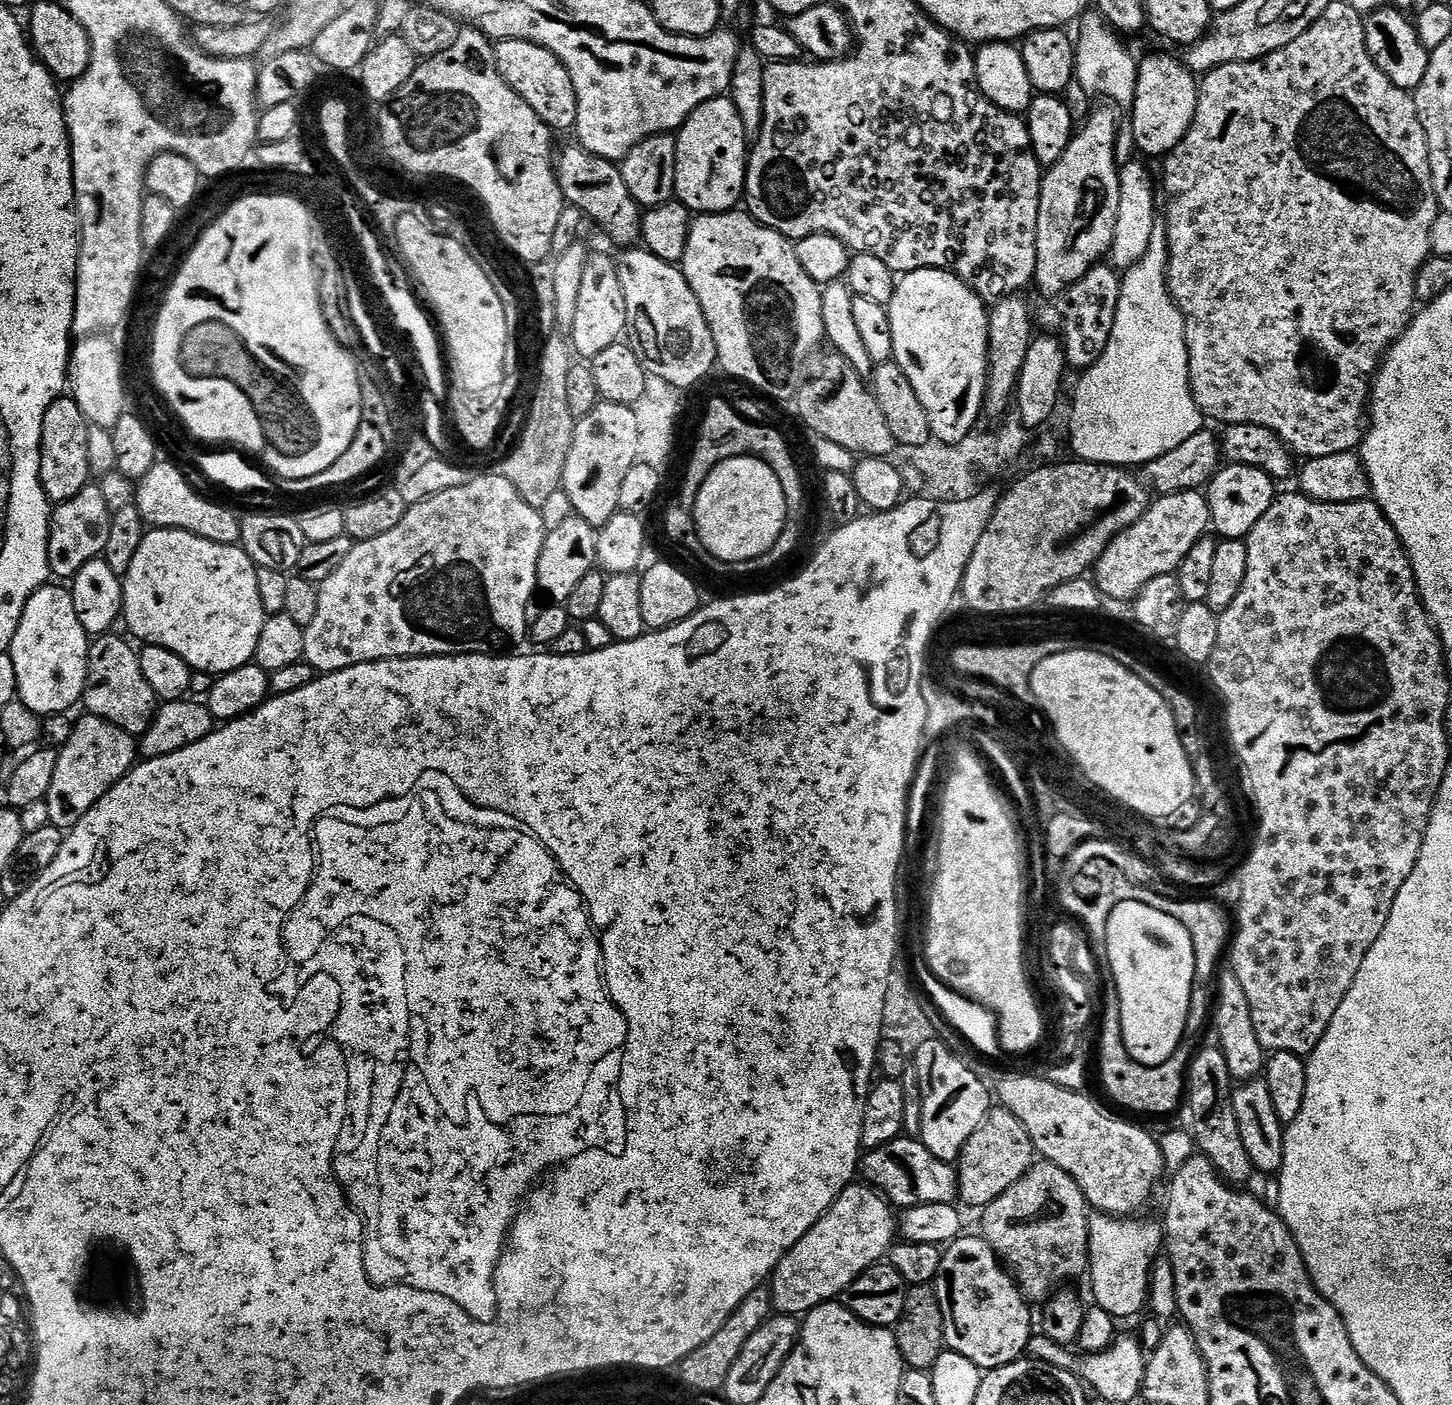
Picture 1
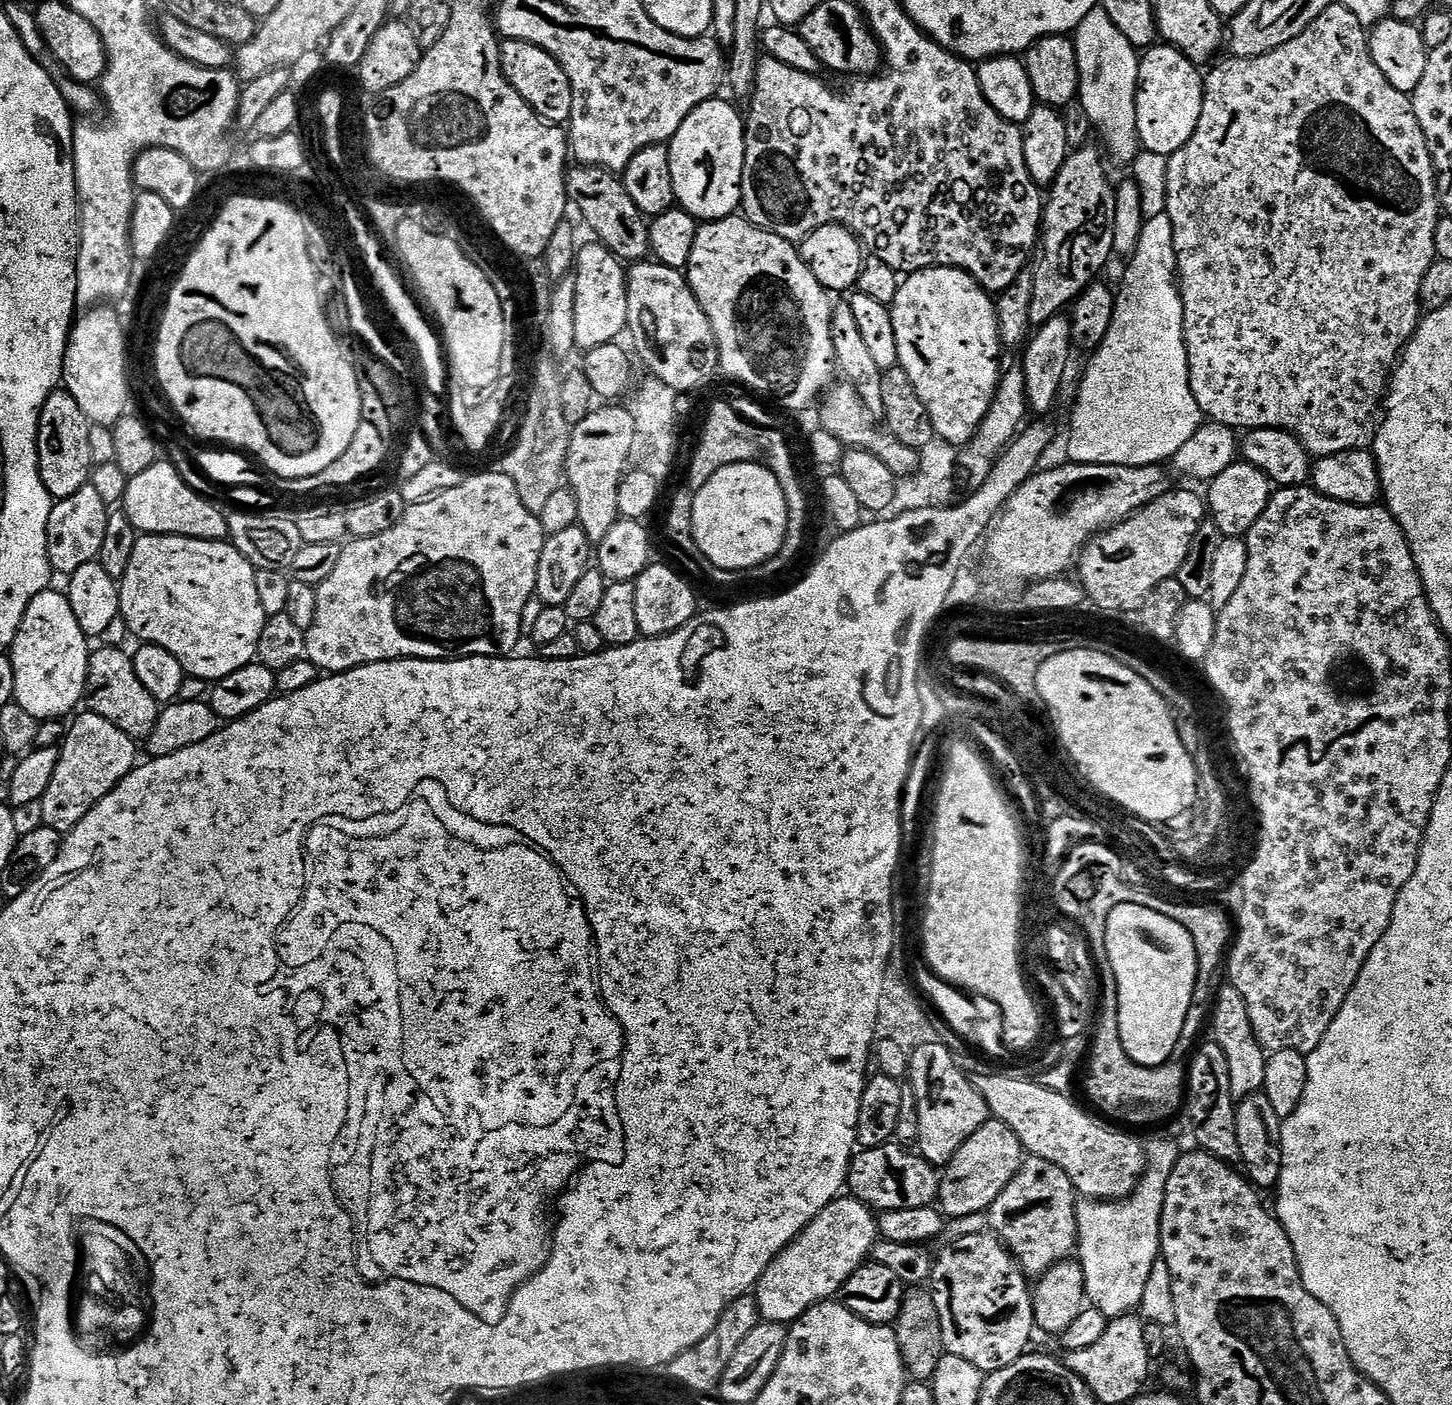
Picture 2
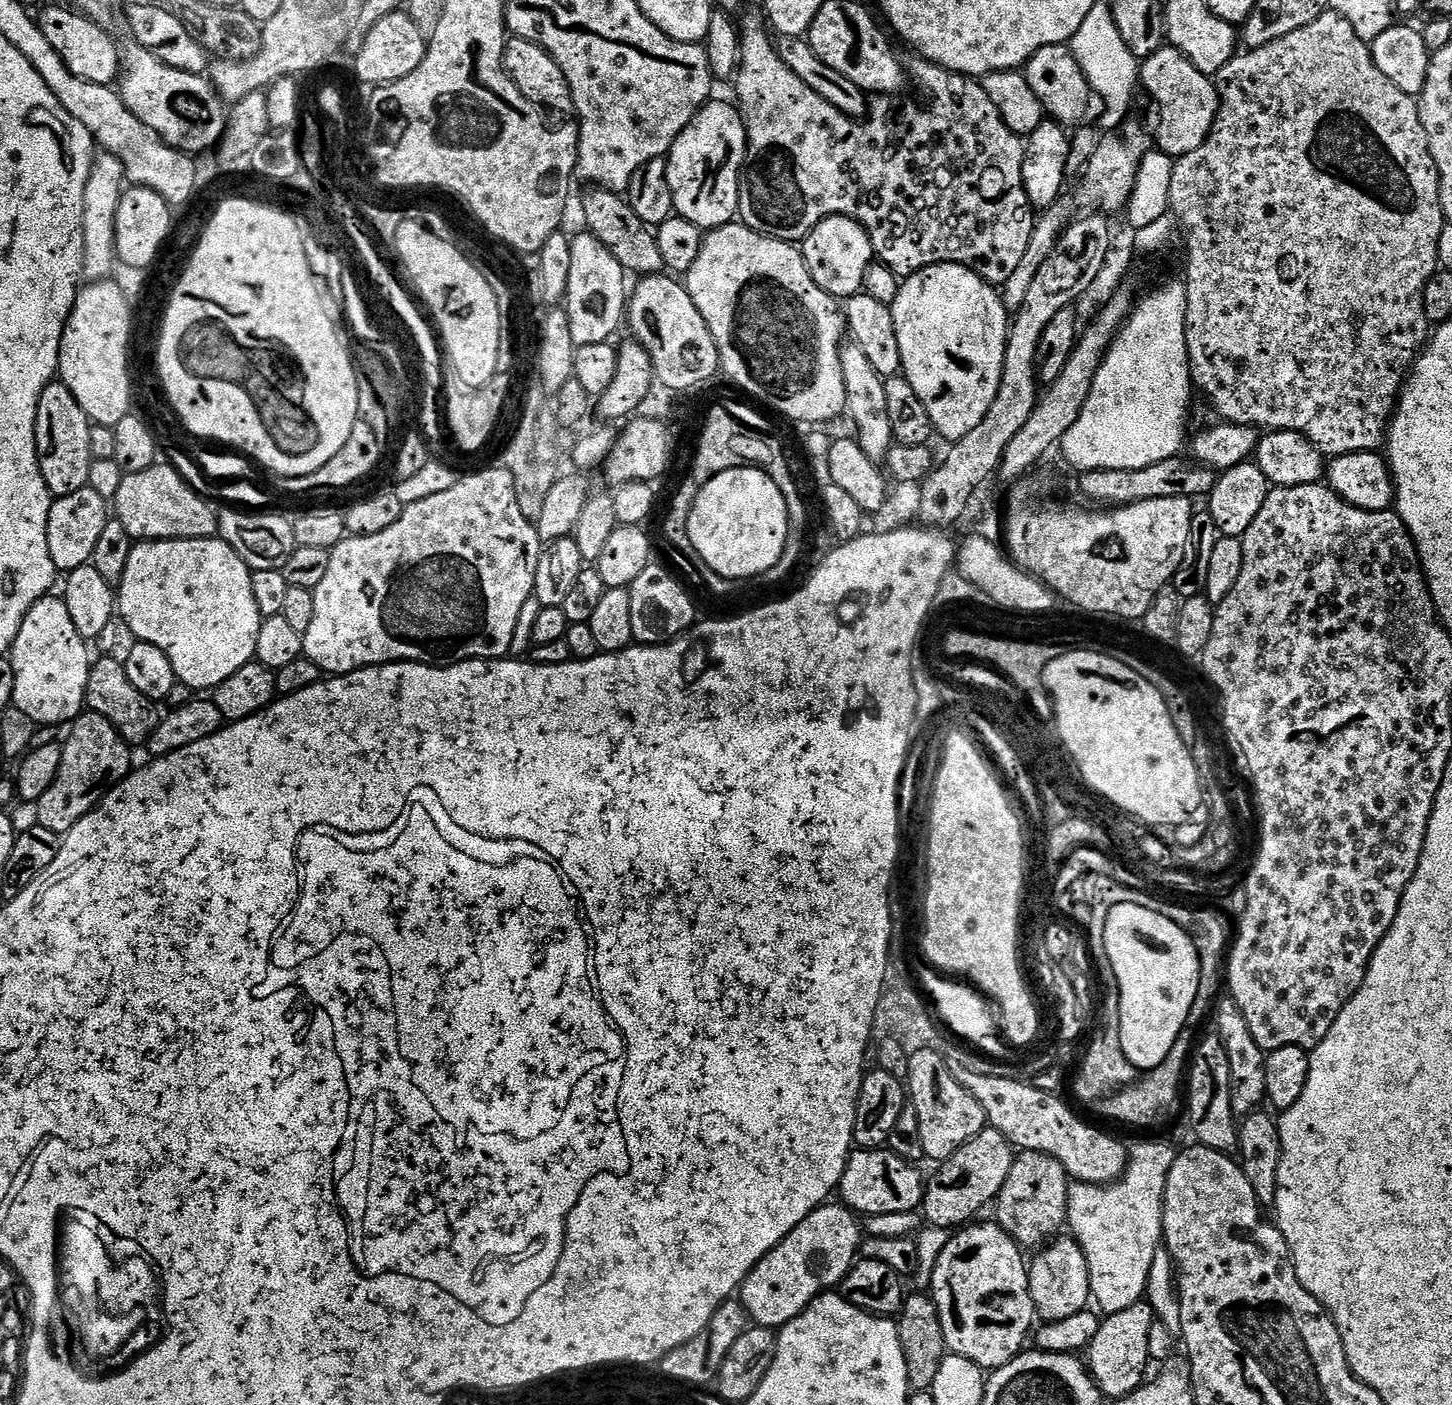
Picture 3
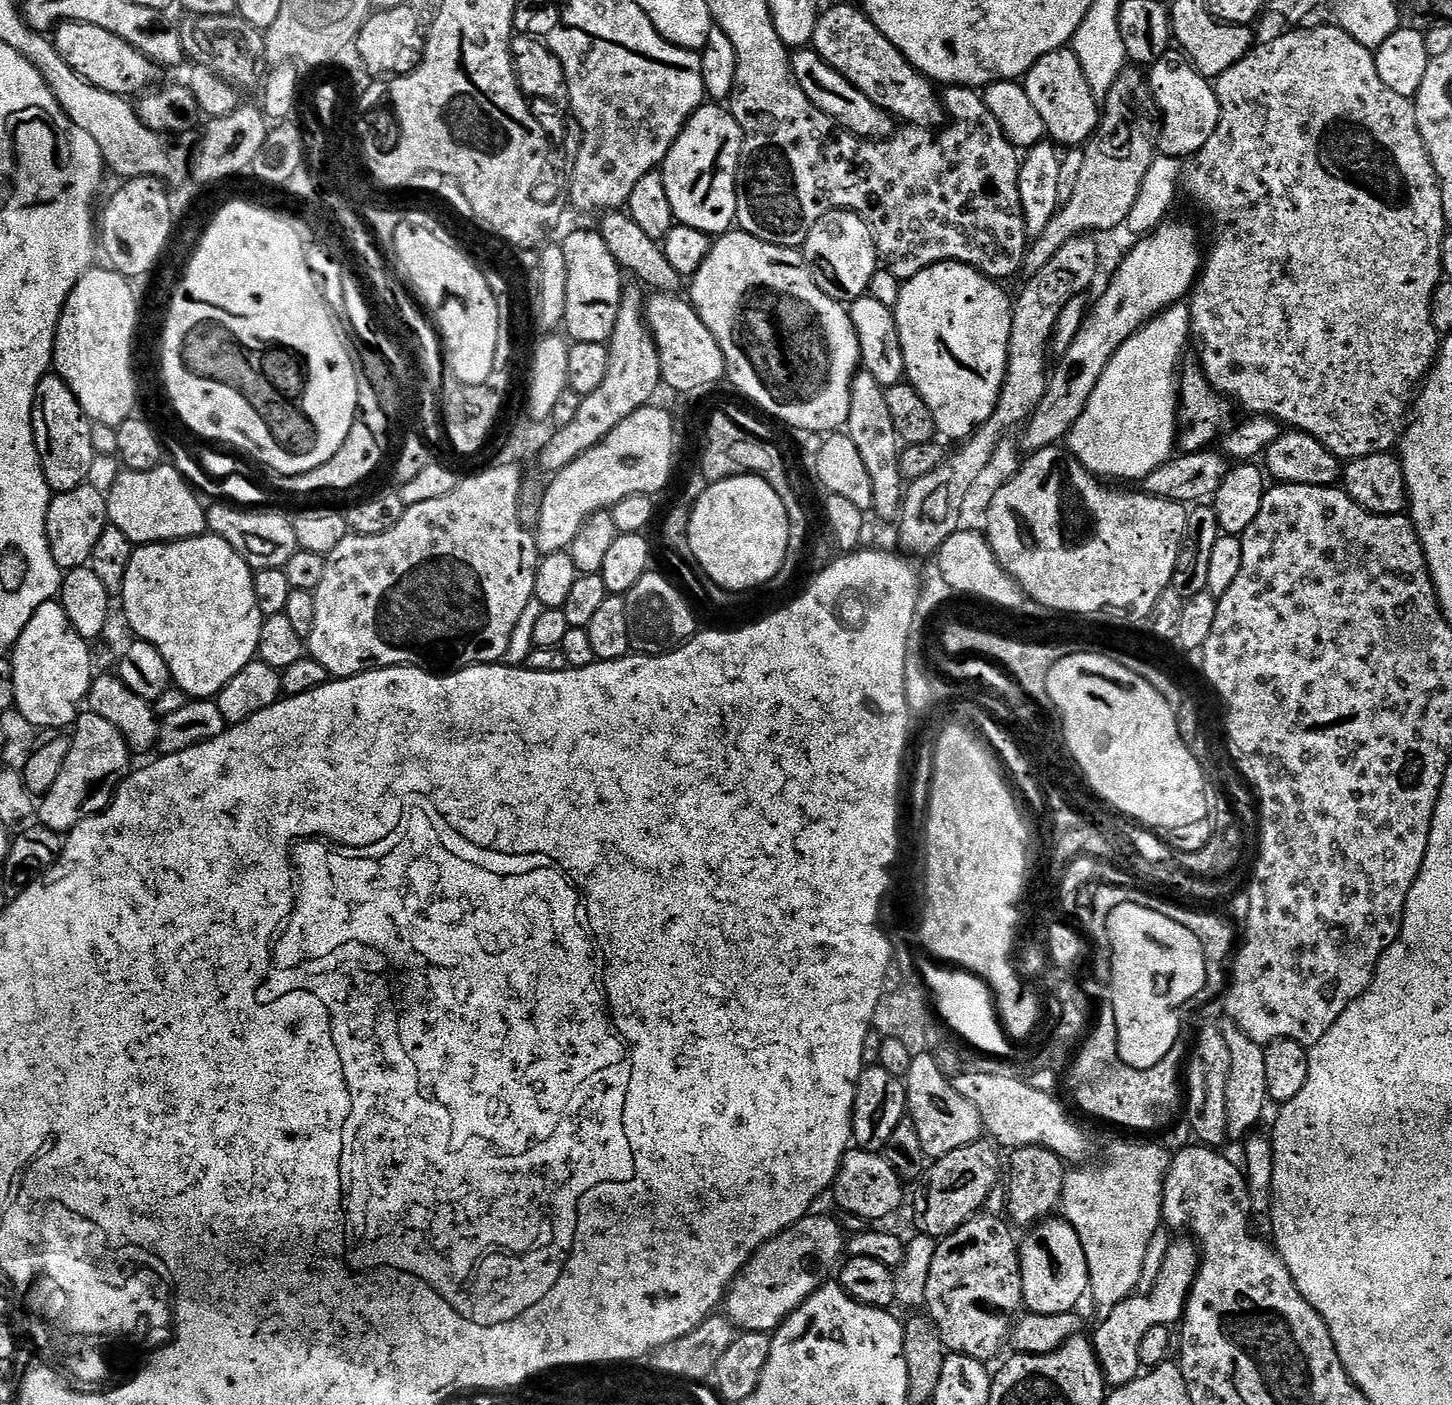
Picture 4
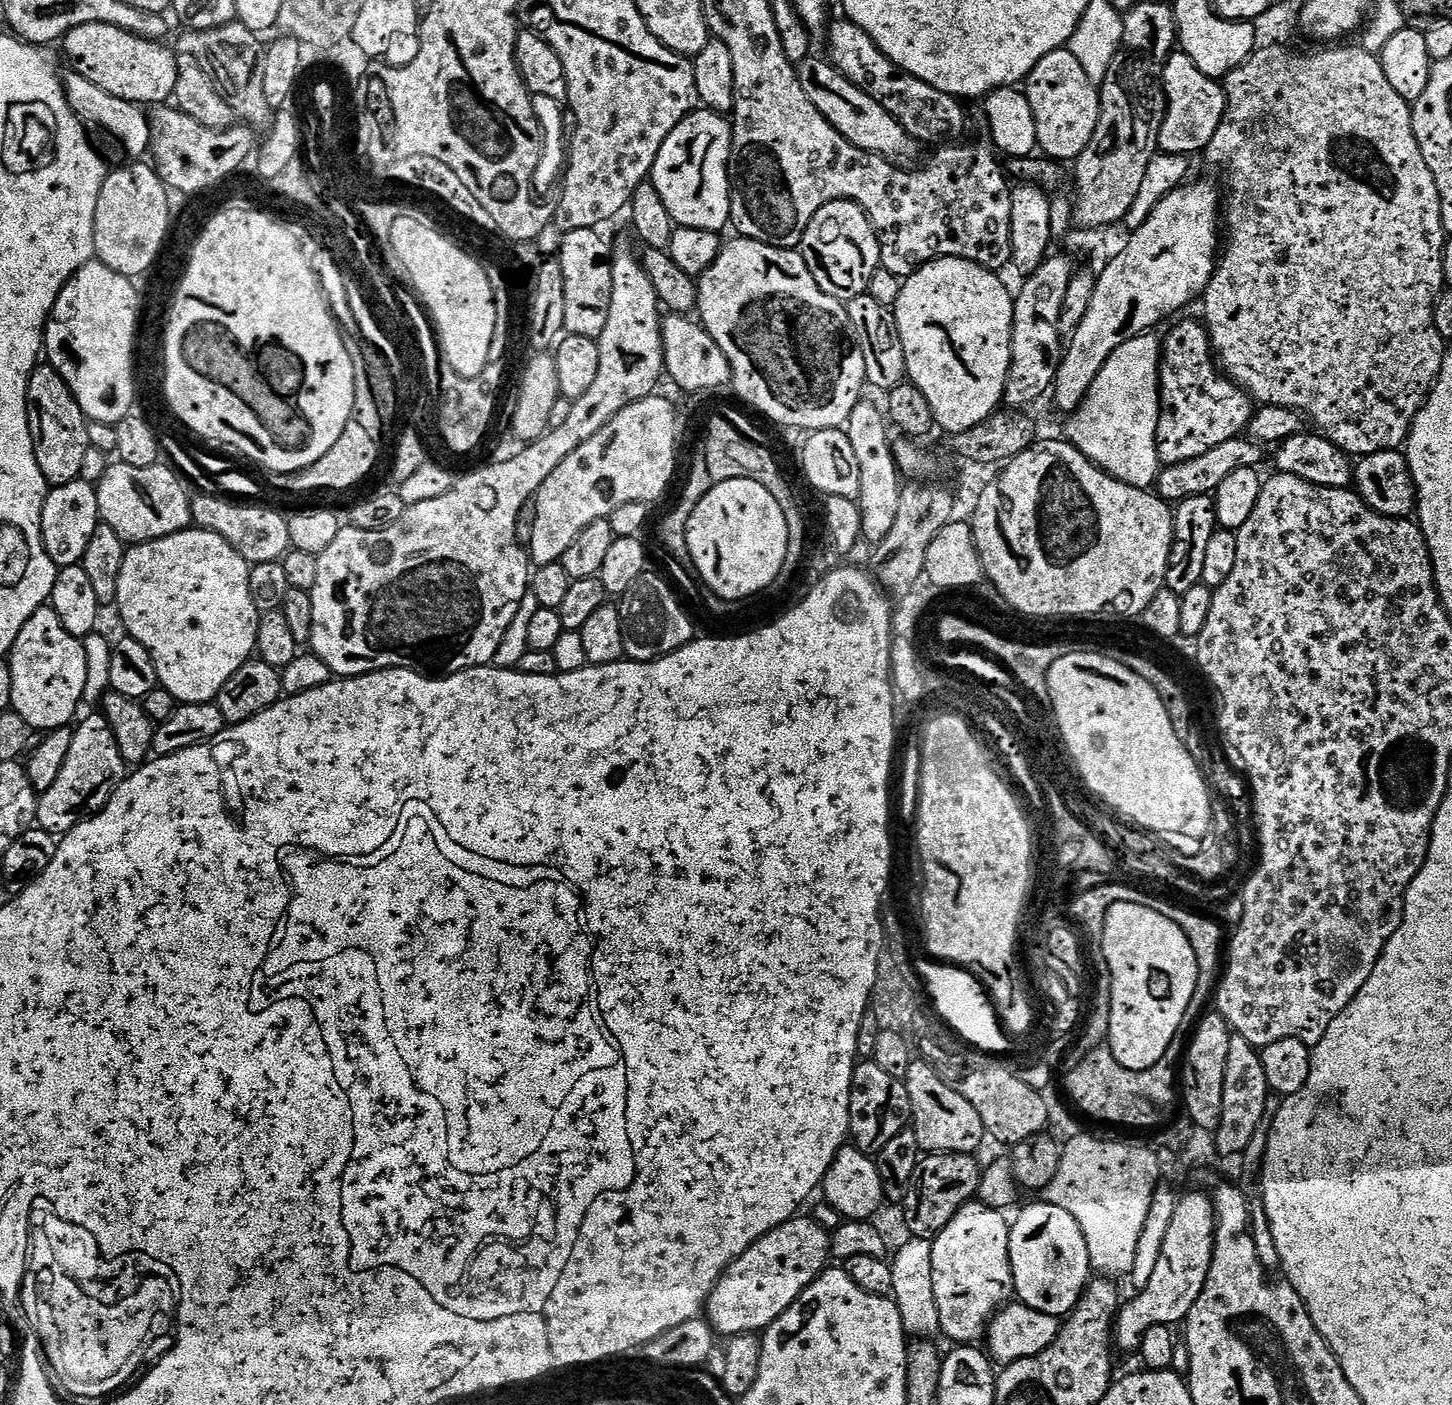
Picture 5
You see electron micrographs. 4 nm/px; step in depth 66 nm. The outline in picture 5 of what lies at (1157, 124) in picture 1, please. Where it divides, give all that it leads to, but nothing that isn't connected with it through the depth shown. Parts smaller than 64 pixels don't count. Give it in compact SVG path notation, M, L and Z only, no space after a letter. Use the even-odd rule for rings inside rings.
M1183 50L1173 51L1162 68L1162 93L1168 99L1168 113L1164 116L1164 125L1158 128L1158 148L1161 153L1191 157L1192 152L1203 153L1214 138L1218 126L1224 117L1226 97L1223 87L1213 77L1202 74L1198 66Z

